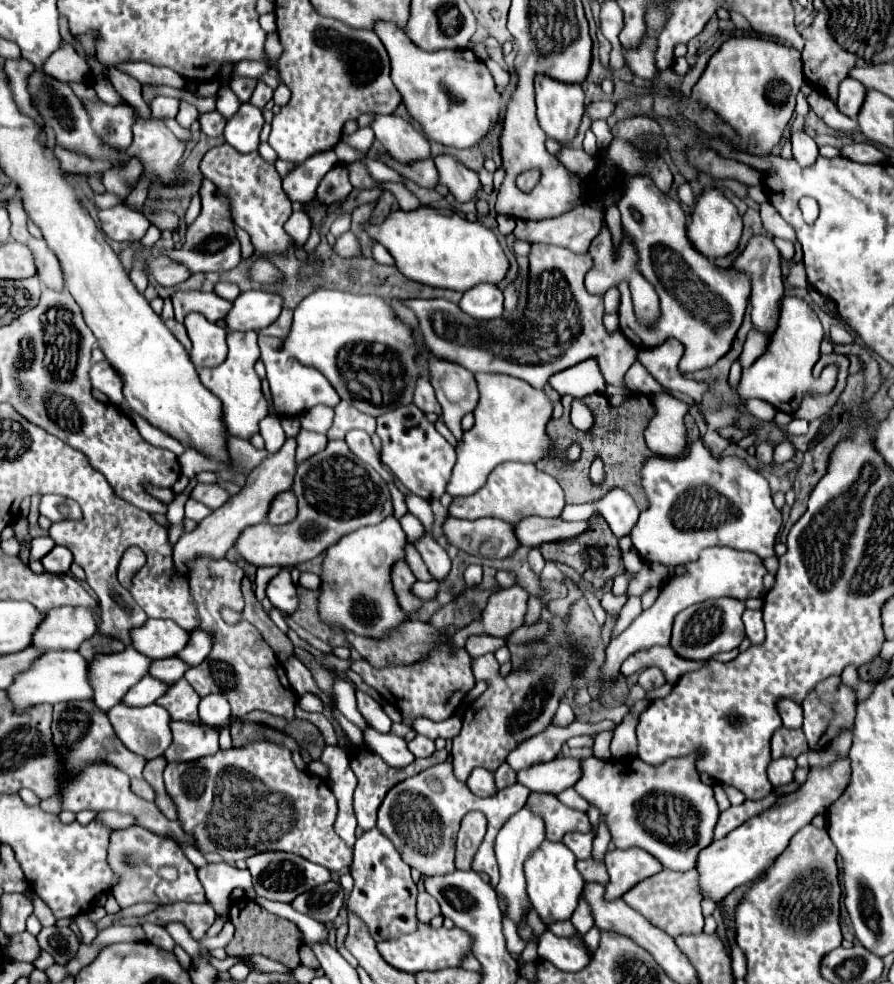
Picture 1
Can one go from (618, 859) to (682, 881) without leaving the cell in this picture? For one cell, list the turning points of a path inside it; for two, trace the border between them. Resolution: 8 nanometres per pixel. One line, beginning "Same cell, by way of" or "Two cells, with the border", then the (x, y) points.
Two cells, with the border (622, 898), (639, 882), (654, 876), (657, 872), (664, 869)

